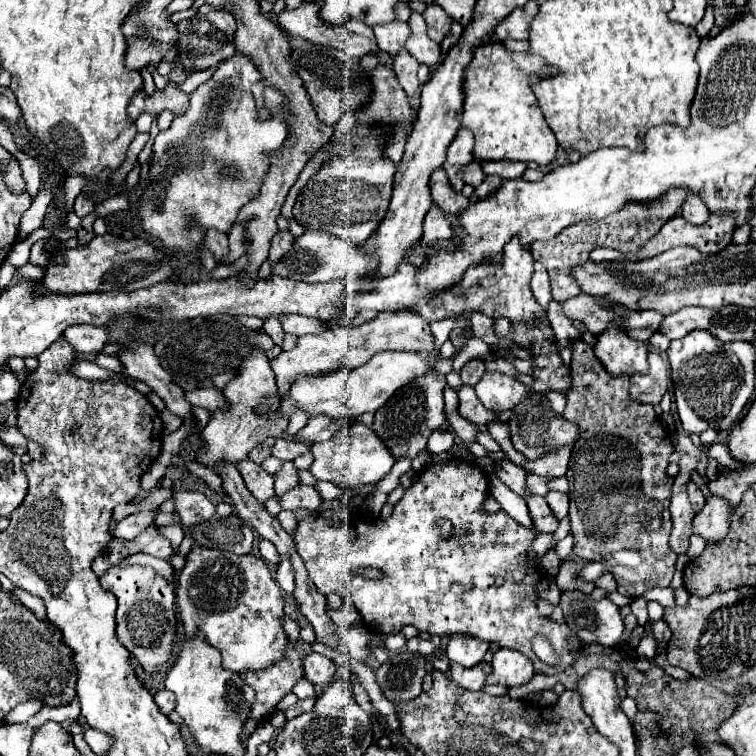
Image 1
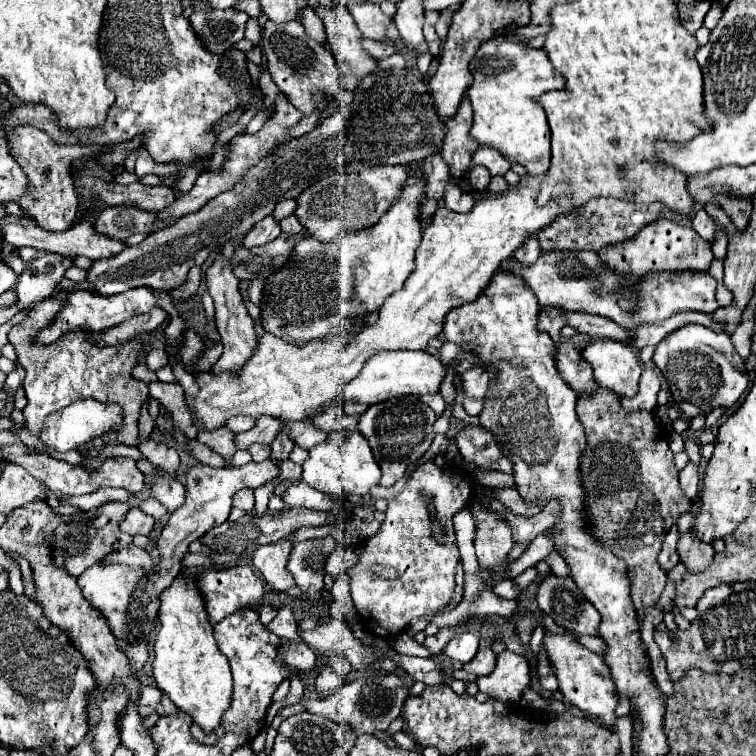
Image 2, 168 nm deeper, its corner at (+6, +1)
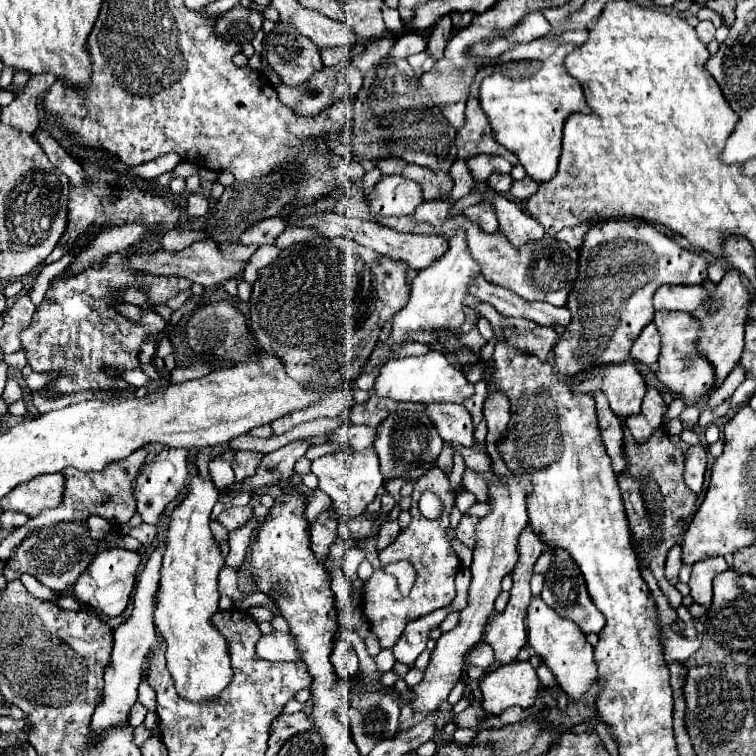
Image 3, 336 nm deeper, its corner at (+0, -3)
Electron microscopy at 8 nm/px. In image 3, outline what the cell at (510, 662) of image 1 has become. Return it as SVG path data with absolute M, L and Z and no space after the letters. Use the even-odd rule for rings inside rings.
M517 661L487 673L479 687L485 713L501 715L513 705L523 709L533 707L539 693L539 677L529 661Z

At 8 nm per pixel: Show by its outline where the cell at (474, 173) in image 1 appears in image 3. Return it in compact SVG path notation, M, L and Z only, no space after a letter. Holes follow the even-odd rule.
M491 175L487 183L493 191L505 195L505 193L509 193L509 185L513 185L513 177L511 175Z

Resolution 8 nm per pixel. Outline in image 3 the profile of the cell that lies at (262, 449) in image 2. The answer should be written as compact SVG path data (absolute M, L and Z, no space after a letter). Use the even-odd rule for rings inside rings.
M237 451L235 453L235 483L241 483L245 477L253 477L263 453L257 451Z

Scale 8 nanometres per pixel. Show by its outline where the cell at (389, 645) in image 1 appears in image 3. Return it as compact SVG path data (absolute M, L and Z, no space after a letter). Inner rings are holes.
M485 641L477 643L471 653L467 655L467 663L469 665L477 665L481 669L489 669L493 663L495 663L495 657L493 657L493 647Z

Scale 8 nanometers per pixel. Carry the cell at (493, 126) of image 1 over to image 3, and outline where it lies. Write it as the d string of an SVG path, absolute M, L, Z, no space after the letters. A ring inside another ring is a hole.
M541 37L531 43L521 43L515 49L501 55L501 63L495 65L493 75L483 79L481 83L481 107L489 117L495 139L517 155L527 175L535 181L549 181L557 173L561 141L563 141L563 125L573 113L591 113L585 103L583 89L575 77L571 77L565 69L565 57L569 51L577 49L577 43L561 43L555 37Z

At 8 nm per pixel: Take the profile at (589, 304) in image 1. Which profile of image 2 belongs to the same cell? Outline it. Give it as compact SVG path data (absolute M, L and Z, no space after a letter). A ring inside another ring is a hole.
M541 307L539 329L547 331L553 341L559 341L559 337L561 337L559 331L565 327L567 317L563 317L563 313L567 313L567 311L565 309L547 309L547 307Z

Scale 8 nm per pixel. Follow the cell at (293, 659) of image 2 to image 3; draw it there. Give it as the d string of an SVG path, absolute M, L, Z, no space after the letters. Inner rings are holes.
M271 631L257 641L257 655L267 661L299 661L297 647L287 633Z

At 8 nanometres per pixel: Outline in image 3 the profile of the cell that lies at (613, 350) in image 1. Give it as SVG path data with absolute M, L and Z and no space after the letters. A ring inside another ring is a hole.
M633 363L597 367L593 377L575 387L575 393L603 393L609 407L619 419L627 419L641 411L645 381Z

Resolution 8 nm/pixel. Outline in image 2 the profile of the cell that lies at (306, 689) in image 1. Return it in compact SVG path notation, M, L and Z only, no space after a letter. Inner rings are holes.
M377 673L373 677L359 677L355 681L343 683L341 689L325 699L301 699L301 705L317 715L329 717L337 721L339 725L351 725L357 735L373 733L373 731L385 731L391 721L395 721L403 709L405 699L409 697L409 689L401 675L397 673Z

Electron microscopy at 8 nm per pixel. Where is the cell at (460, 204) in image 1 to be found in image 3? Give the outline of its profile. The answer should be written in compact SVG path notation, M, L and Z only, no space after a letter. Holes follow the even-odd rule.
M481 201L479 205L473 205L469 209L465 209L465 213L471 217L471 213L477 213L477 219L481 223L481 229L487 233L497 233L499 231L499 219L495 215L493 205L489 205L487 201Z

